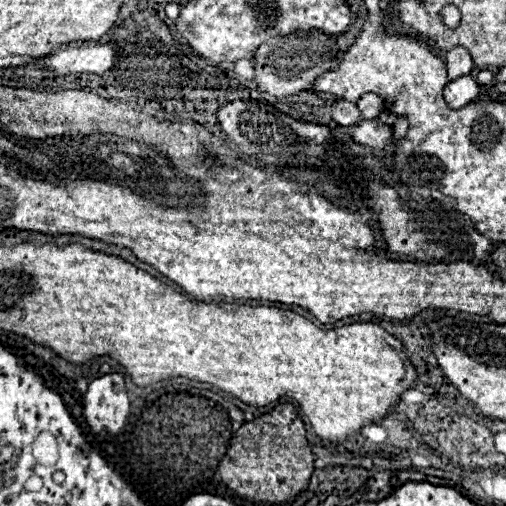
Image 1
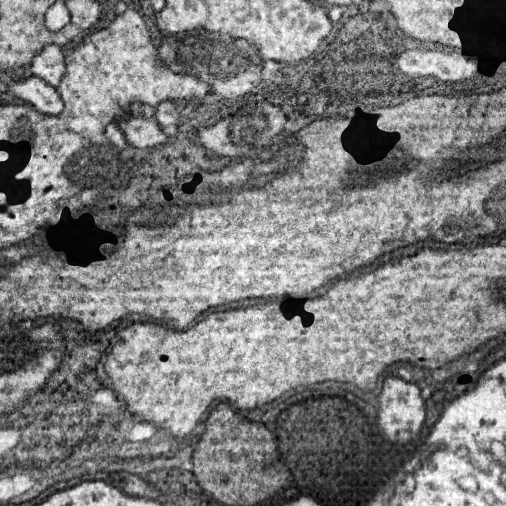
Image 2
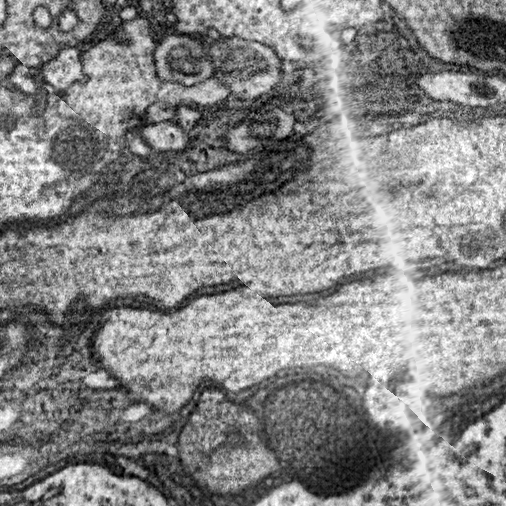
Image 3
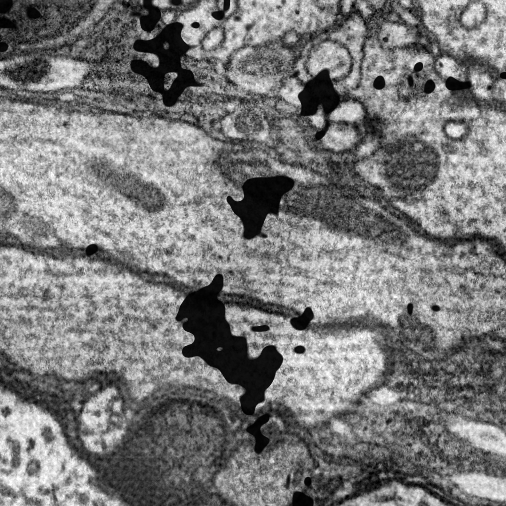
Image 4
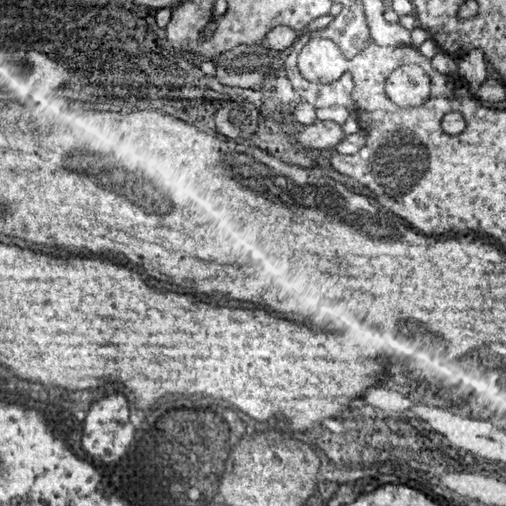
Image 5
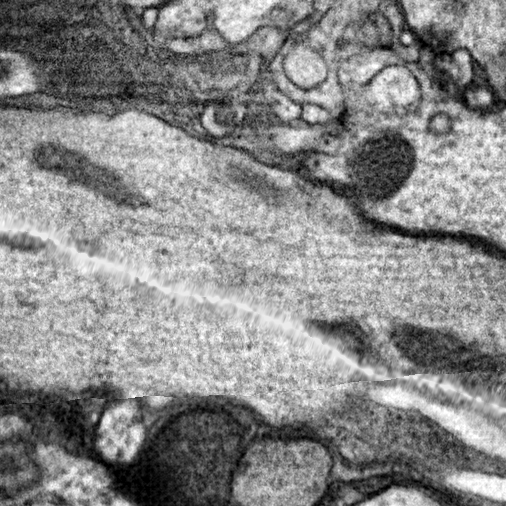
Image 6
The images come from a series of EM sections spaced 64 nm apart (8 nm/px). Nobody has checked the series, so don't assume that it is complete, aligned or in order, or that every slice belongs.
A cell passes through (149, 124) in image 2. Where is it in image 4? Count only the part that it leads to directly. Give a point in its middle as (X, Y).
(337, 137)

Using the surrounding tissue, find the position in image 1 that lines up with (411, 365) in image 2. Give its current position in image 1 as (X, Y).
(94, 365)

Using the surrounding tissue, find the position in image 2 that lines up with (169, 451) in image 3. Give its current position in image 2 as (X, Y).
(184, 469)

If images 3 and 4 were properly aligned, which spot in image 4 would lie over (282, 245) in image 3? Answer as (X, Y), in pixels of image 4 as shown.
(233, 244)

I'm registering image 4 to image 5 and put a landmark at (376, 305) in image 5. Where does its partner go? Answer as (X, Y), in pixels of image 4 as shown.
(383, 308)

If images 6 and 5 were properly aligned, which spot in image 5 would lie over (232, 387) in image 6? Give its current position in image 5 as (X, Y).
(241, 387)

